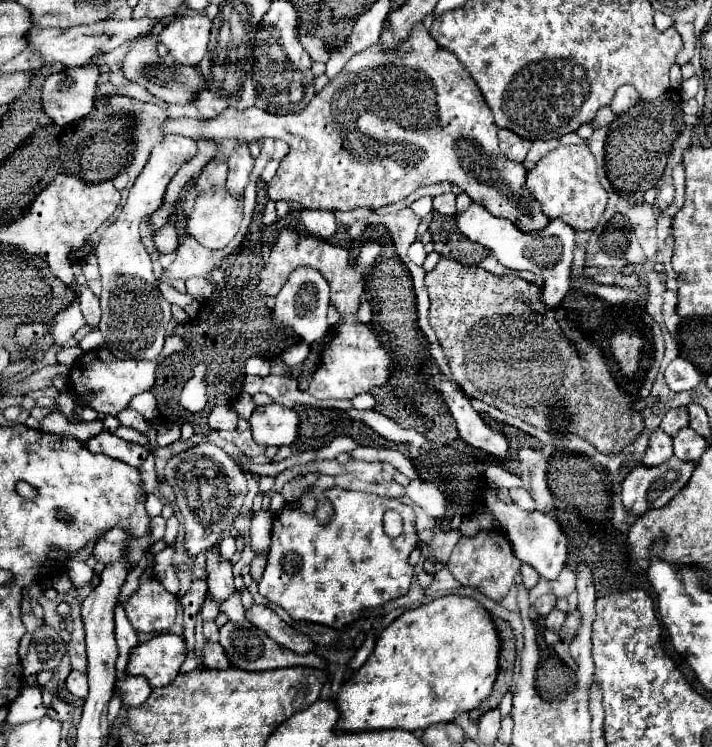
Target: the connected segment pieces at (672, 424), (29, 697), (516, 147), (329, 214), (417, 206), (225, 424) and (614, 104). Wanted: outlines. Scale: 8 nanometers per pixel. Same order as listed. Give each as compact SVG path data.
M687 407L669 409L661 419L661 429L673 437L681 427L687 427Z
M23 687L21 695L15 699L15 703L9 705L9 715L5 719L7 725L19 725L27 721L41 719L45 715L45 707L41 701L41 689L39 687Z
M499 129L499 147L501 147L501 153L505 157L509 157L511 161L521 163L531 149L531 141L521 139L519 135L511 133L509 129Z
M303 209L299 213L299 219L305 231L319 239L329 239L337 228L335 213L329 209Z
M419 197L411 209L417 213L417 215L429 215L431 209L433 209L433 197Z
M216 406L208 416L208 424L213 430L232 431L238 427L239 415L233 407Z
M623 85L615 91L615 97L611 101L611 111L615 115L623 115L625 111L629 111L635 103L639 101L639 93L633 85Z

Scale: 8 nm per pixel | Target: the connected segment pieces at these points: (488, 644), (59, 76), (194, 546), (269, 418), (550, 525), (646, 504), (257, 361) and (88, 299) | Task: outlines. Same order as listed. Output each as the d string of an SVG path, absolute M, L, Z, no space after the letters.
M447 595L417 609L399 615L385 627L375 641L375 649L359 671L337 691L339 707L337 731L371 731L371 729L427 729L435 723L451 723L457 715L475 709L489 693L497 677L499 635L491 625L489 611L475 599Z
M77 67L49 75L43 83L43 109L55 125L87 117L95 105L99 67Z
M203 443L175 455L165 467L165 481L173 487L185 521L185 551L189 559L195 559L201 551L215 545L239 515L247 495L247 477L221 447Z
M269 403L257 407L249 419L253 439L259 445L291 445L297 439L299 417L293 409L287 409L279 403Z
M485 489L485 505L501 523L501 531L507 535L511 549L521 563L531 565L543 579L555 579L561 573L567 559L567 537L553 517L541 511L523 511L515 503L503 503L493 489Z
M671 457L655 467L647 467L647 465L639 463L637 467L631 469L631 473L623 481L621 497L623 497L625 509L633 515L643 515L645 511L649 511L653 507L663 507L667 503L665 495L673 493L673 497L675 497L675 493L679 493L685 487L685 483L689 481L693 469L695 469L695 461L681 461L679 457Z
M249 357L247 359L247 365L245 365L245 371L249 375L259 375L259 377L267 377L271 371L269 371L269 361L267 359L261 359L261 357Z
M75 285L75 291L79 295L79 307L81 307L81 313L87 321L87 325L97 327L99 325L99 299L89 289L79 291L79 285Z

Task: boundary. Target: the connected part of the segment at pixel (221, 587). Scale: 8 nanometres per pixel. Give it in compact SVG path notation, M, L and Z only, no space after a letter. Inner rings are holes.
M209 551L205 567L207 567L209 595L219 599L219 601L229 599L229 595L235 593L233 573L231 573L231 561L223 559L217 551Z

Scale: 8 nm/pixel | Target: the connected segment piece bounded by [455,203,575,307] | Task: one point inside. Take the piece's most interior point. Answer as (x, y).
(549, 253)

